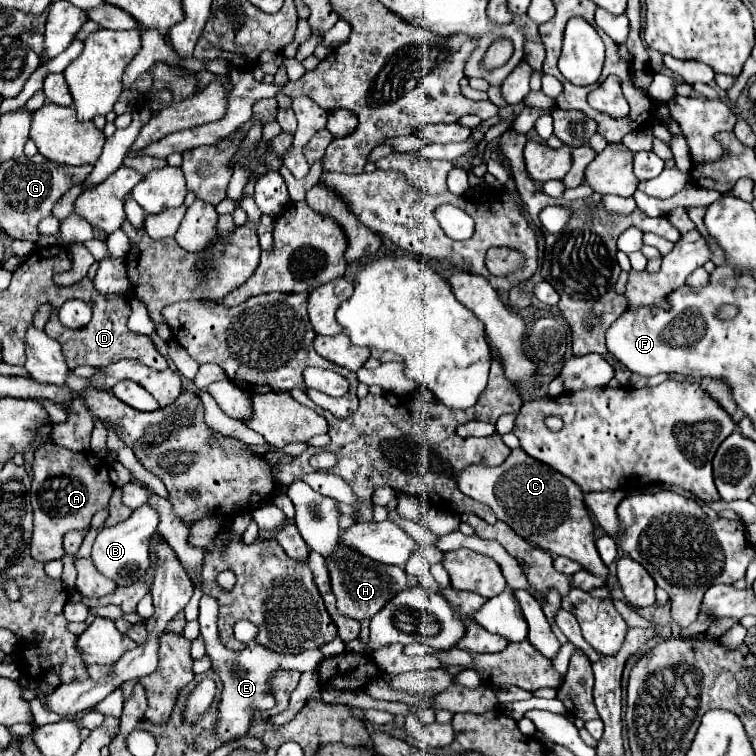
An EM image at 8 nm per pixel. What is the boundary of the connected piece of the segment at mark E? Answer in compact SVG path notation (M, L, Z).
M202 597L200 601L200 637L204 639L206 645L206 653L210 657L212 663L212 671L216 671L220 675L222 681L222 695L220 695L220 703L218 703L218 719L214 725L214 733L216 739L222 743L240 739L252 725L254 713L256 711L266 711L272 709L276 705L276 699L268 687L270 679L278 673L278 671L300 671L315 672L318 663L322 661L322 653L318 649L310 649L298 655L284 655L284 653L272 653L268 649L264 649L262 645L256 645L256 641L250 641L246 645L246 649L242 651L230 651L222 645L220 637L218 637L218 629L216 629L216 619L218 619L218 603L212 597Z

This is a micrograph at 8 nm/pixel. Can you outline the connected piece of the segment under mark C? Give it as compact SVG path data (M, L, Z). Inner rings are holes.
M514 449L500 467L470 465L458 475L460 491L484 505L490 505L494 515L508 523L528 543L578 561L586 571L608 577L608 567L598 555L594 523L584 503L584 495L576 483L552 467L528 457L522 449Z

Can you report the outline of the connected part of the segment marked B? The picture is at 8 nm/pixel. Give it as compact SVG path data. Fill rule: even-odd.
M144 503L142 507L134 509L134 513L114 525L114 527L102 527L96 541L94 541L94 549L92 549L92 561L96 565L96 569L110 577L116 585L132 585L136 583L146 571L148 571L148 539L150 535L156 531L160 523L158 511L154 507L150 507L148 503Z

